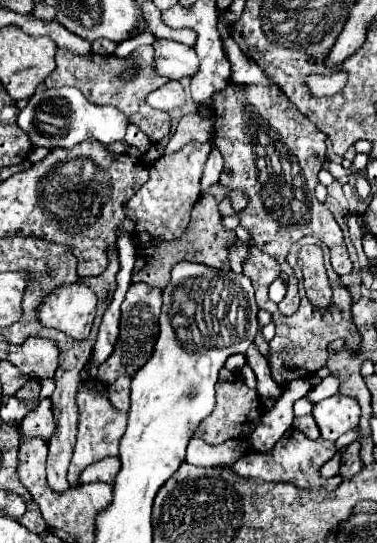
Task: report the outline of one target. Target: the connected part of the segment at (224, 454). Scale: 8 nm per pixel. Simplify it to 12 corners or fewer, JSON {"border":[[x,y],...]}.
{"border":[[201,438],[187,446],[187,462],[229,466],[249,448],[245,440],[211,446]]}

